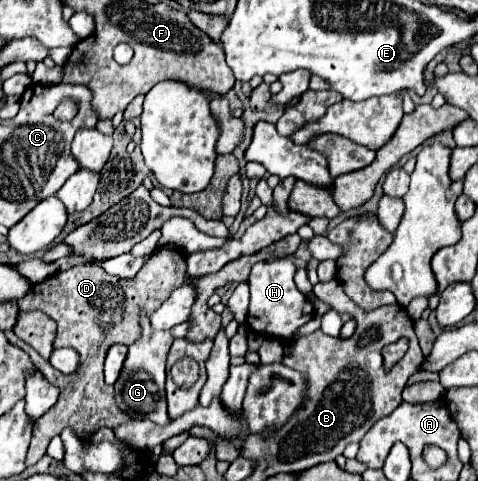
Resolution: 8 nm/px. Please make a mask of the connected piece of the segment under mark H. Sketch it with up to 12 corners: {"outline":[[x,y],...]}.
{"outline":[[291,259],[253,265],[251,331],[291,339],[313,319]]}

